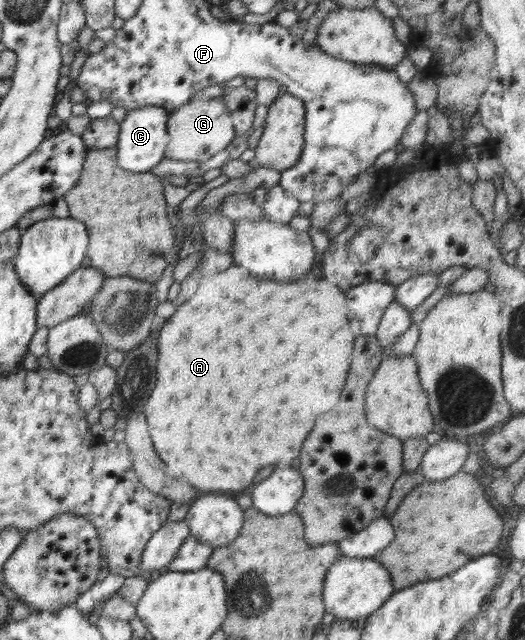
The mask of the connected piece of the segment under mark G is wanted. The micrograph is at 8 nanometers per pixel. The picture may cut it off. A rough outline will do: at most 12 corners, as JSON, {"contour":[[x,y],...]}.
{"contour":[[220,98],[170,113],[166,158],[200,163],[236,137]]}

